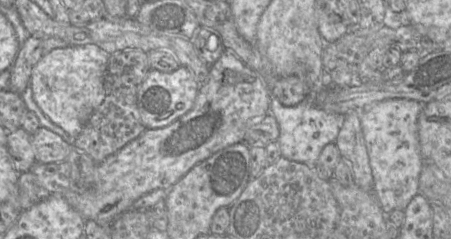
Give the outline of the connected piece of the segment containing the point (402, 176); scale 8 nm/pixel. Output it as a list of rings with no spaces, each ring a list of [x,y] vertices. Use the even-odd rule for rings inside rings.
[[[388,99],[360,111],[360,121],[374,179],[374,194],[385,214],[405,210],[419,193],[423,159],[418,118],[424,105],[411,99]]]

